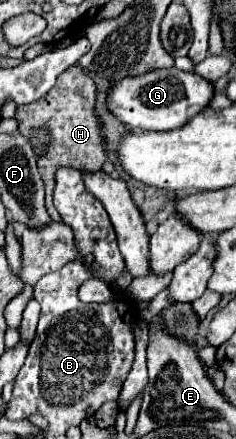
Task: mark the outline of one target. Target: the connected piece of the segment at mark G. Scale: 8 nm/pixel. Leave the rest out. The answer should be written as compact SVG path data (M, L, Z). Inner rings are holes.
M158 69L142 77L128 77L116 81L108 93L110 111L126 123L130 129L146 131L172 131L190 121L206 109L214 97L214 83L206 81L198 73L186 73L180 69Z

